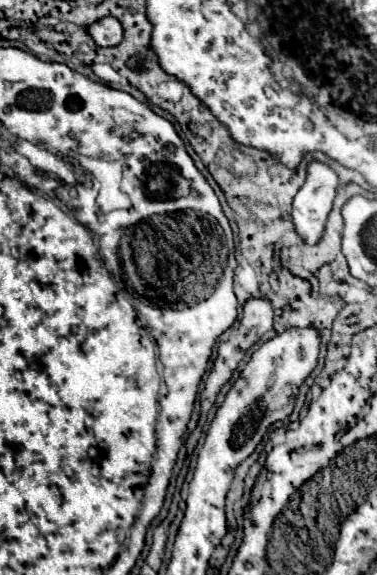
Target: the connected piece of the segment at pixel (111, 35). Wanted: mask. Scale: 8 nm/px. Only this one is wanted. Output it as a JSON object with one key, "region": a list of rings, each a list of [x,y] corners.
{"region":[[[101,17],[87,27],[87,33],[99,47],[113,47],[121,43],[123,29],[115,17]]]}

